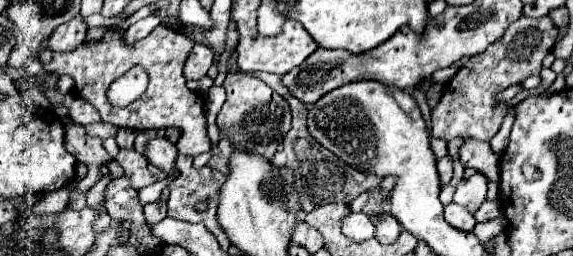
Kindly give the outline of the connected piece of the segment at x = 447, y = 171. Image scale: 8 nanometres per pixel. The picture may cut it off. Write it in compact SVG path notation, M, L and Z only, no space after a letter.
M442 157L442 159L438 159L438 171L440 171L442 185L448 185L450 179L452 179L452 173L454 173L452 159L450 159L450 157Z

